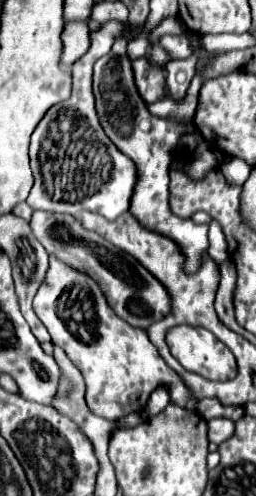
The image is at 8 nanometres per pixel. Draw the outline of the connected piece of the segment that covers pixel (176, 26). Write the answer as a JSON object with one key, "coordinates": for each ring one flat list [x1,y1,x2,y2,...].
{"coordinates":[[169,17,169,19,165,19,153,33,151,33,151,43,155,43,161,35,165,35,165,33,183,33,183,23,179,23,179,19,177,17]]}

